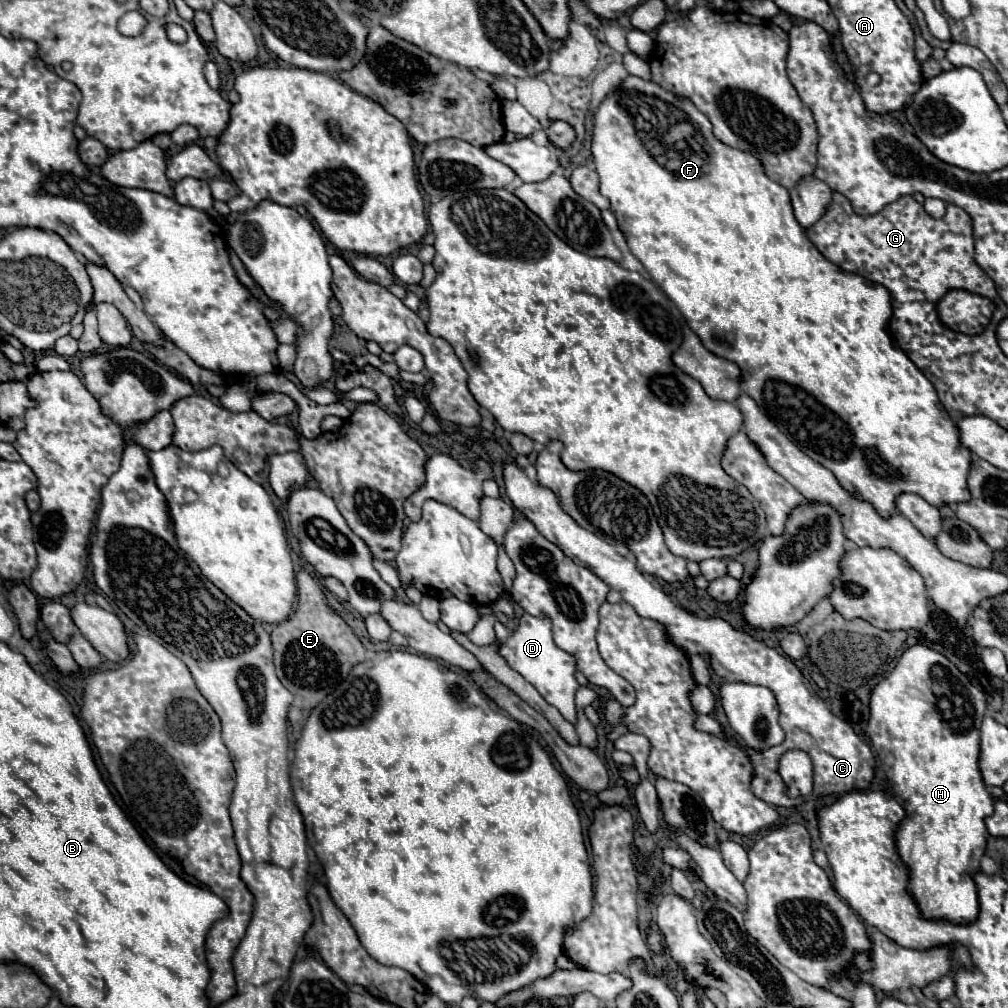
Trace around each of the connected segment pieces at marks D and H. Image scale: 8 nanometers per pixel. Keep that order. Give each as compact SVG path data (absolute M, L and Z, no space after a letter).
M523 613L519 617L519 625L509 633L507 641L501 643L495 639L493 645L497 645L497 653L507 661L507 665L517 671L525 681L529 681L549 705L557 707L569 723L577 723L575 693L579 689L579 683L575 679L575 657L555 645L553 625L547 615Z
M913 645L907 651L903 651L903 655L899 657L895 669L891 671L889 677L885 677L881 683L877 683L877 687L871 693L869 725L867 725L867 737L872 744L873 753L877 753L879 758L878 764L881 769L887 771L887 779L895 791L895 795L899 799L903 799L903 809L905 809L905 819L899 823L897 831L895 831L895 847L899 853L899 859L903 861L903 865L909 869L909 883L907 883L907 891L913 895L917 909L921 911L923 919L931 919L931 921L939 921L945 919L949 923L955 925L969 925L977 919L979 913L979 899L977 899L977 885L973 881L973 875L979 871L979 861L985 853L985 817L993 813L993 797L987 793L981 771L979 771L979 727L987 709L985 703L985 695L983 691L979 691L977 687L973 687L969 683L969 679L941 653L925 647L925 645Z

